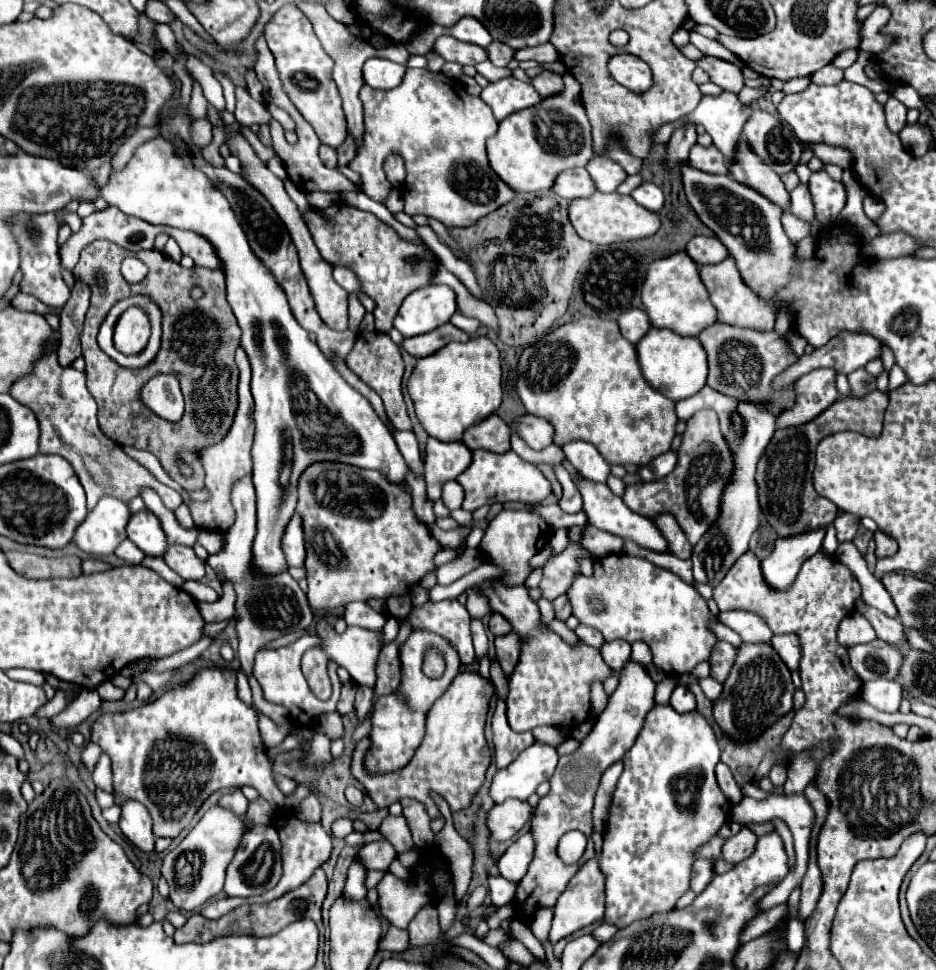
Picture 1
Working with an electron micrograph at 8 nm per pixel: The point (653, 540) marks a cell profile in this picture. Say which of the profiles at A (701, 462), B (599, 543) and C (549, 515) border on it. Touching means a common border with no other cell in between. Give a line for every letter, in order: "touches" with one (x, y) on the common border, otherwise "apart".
A: touches (635, 510)
B: touches (606, 531)
C: touches (585, 516)

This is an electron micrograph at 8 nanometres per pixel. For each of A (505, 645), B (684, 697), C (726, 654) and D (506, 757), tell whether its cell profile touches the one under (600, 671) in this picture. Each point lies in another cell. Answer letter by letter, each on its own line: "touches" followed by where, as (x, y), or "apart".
A: touches (519, 652)
B: apart
C: apart
D: touches (510, 725)

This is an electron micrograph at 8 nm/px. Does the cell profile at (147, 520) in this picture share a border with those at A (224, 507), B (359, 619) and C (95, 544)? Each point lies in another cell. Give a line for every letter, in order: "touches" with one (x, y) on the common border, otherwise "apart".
A: apart
B: apart
C: touches (126, 525)

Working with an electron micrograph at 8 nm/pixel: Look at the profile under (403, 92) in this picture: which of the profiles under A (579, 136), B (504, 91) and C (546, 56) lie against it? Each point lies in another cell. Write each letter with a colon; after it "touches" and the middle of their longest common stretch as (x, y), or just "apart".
A: touches (490, 165)
B: touches (489, 107)
C: apart

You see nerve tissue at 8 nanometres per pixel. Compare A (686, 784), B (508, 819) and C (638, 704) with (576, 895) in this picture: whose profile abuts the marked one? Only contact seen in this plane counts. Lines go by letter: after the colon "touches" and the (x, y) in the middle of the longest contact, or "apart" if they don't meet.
A: touches (604, 886)
B: apart
C: touches (571, 878)

